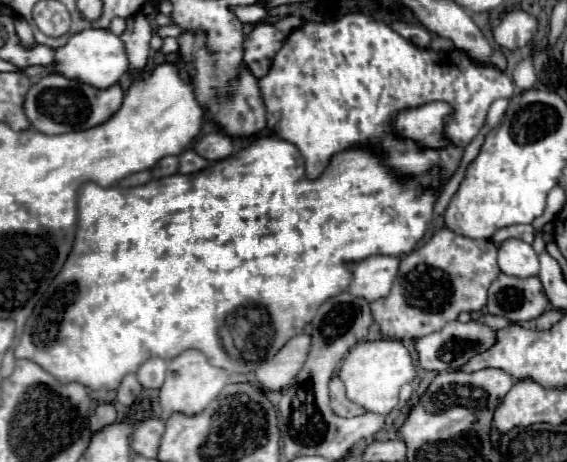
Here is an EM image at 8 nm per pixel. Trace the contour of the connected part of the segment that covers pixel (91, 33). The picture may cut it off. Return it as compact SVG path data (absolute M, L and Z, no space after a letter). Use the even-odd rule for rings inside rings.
M89 28L73 34L69 42L57 50L55 66L57 72L67 74L67 78L79 78L83 82L91 82L91 86L107 88L119 82L119 78L129 70L129 60L127 60L125 44L117 34L113 34L109 28L99 28L99 30Z

